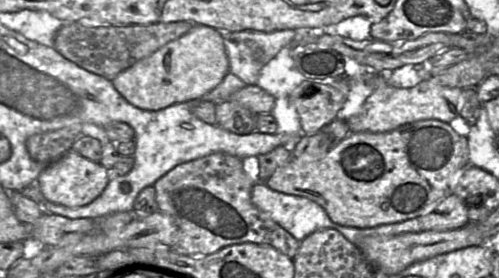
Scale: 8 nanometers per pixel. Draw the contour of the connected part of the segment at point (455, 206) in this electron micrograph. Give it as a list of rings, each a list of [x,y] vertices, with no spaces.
[[[450,193],[429,213],[417,218],[422,231],[448,231],[470,223],[469,206],[460,197]]]

